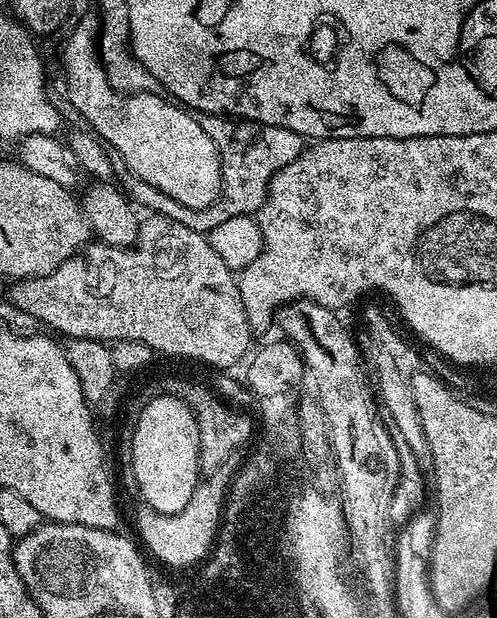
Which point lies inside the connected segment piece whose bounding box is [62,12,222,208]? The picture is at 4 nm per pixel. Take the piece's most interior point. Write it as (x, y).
(149, 130)

